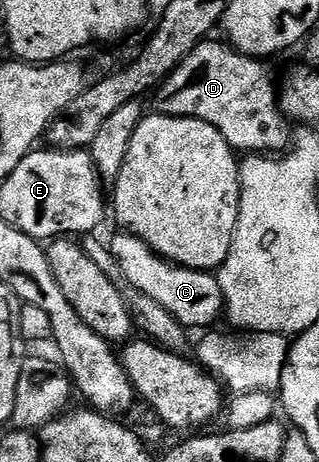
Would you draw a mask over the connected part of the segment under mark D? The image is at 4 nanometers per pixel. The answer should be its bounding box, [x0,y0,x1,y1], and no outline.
[154,38,289,154]

